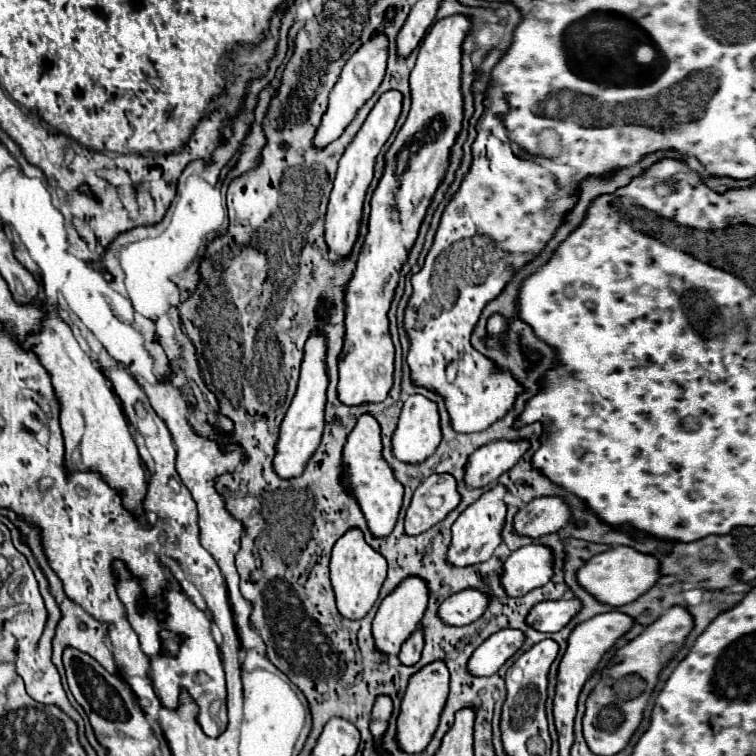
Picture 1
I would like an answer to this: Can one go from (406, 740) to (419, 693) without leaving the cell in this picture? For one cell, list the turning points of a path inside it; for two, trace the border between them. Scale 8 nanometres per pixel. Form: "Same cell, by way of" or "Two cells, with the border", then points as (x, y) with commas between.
Same cell, by way of (406, 739)

